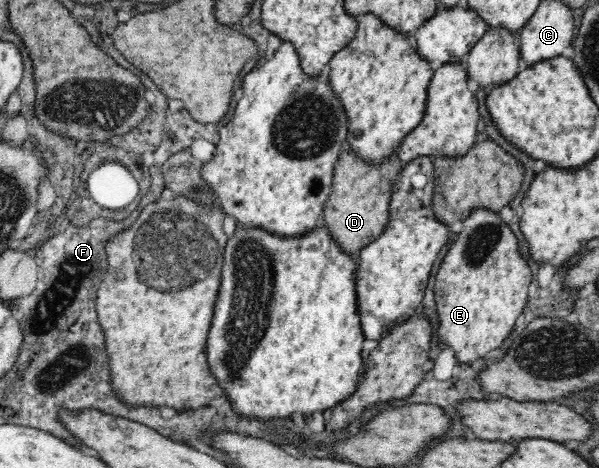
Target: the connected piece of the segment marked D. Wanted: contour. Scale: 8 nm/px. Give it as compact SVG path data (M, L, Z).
M348 148L341 152L333 173L331 193L324 206L321 223L332 234L332 240L345 253L358 257L360 250L382 235L388 223L388 207L392 185L403 165L397 155L379 164L366 164Z

